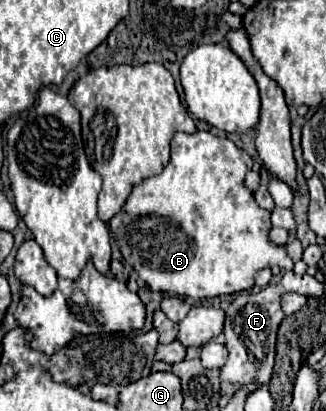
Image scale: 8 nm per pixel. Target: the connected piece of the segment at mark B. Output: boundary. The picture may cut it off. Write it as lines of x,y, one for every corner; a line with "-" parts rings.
177,132
173,136
171,160
165,170
137,184
123,210
109,222
123,258
153,292
213,298
251,288
253,276
261,268
277,264
283,270
293,270
293,260
287,256
285,248
271,244
267,238
271,228
269,212
255,202
253,194
243,184
251,166
253,158
243,148
237,148
229,138
219,138
211,132

